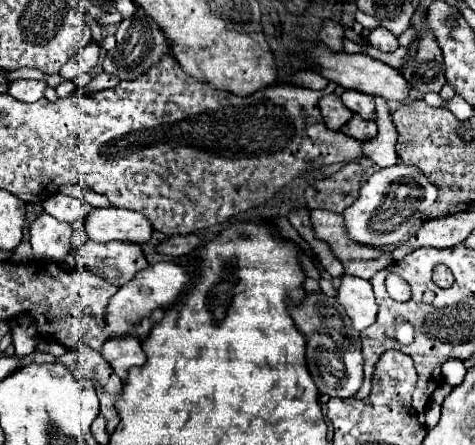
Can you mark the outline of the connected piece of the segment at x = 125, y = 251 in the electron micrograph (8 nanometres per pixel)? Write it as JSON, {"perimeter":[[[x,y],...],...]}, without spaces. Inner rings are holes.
{"perimeter":[[[87,239],[79,249],[77,259],[97,273],[101,279],[107,279],[113,285],[125,285],[131,277],[145,269],[149,263],[139,245],[133,243],[95,243]]]}

